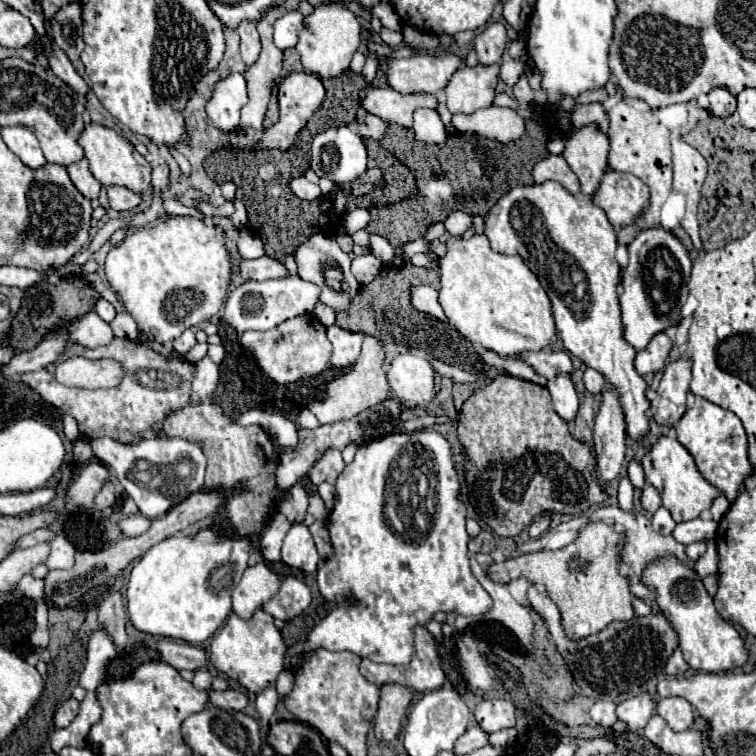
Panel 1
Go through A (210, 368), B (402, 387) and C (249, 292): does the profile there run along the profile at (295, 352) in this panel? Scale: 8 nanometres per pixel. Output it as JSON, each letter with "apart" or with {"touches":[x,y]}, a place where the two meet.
{"A":"apart","B":"apart","C":{"touches":[277,325]}}

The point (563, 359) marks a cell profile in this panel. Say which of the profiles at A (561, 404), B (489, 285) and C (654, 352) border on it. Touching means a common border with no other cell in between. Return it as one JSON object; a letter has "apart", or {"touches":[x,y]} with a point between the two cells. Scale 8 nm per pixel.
{"A":{"touches":[558,374]},"B":{"touches":[533,351]},"C":"apart"}

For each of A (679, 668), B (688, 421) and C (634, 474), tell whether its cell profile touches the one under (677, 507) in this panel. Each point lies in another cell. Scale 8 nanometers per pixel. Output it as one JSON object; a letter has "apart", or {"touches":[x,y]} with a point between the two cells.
{"A":"apart","B":{"touches":[696,464]},"C":{"touches":[644,472]}}

